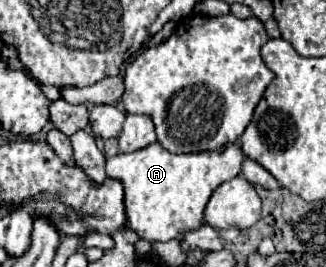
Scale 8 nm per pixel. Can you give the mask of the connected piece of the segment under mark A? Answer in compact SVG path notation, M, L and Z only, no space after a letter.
M152 142L150 146L130 152L130 154L116 154L106 160L106 174L110 178L118 178L124 184L124 204L126 204L126 214L128 214L128 226L144 240L150 242L166 242L172 238L180 238L184 230L196 230L202 226L204 220L204 208L212 196L212 192L222 184L232 180L234 176L240 174L242 170L242 160L244 152L240 144L230 144L224 146L224 150L204 150L198 154L172 154L162 148L160 142Z

